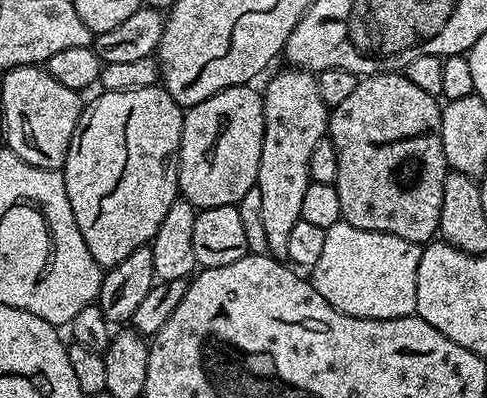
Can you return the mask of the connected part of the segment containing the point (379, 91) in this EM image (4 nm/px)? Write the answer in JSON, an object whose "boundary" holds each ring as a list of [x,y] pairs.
{"boundary":[[[383,73],[381,75],[367,75],[359,78],[356,89],[349,95],[343,103],[336,105],[330,111],[330,125],[328,128],[328,138],[332,146],[336,149],[338,158],[338,168],[334,178],[334,188],[336,193],[340,193],[340,213],[342,219],[348,225],[356,229],[365,231],[379,231],[400,237],[409,243],[426,245],[438,235],[438,222],[440,221],[440,205],[444,201],[444,181],[448,174],[444,149],[442,148],[442,138],[440,137],[440,121],[442,120],[442,107],[435,96],[424,93],[424,89],[419,89],[408,81],[402,73]]]}

